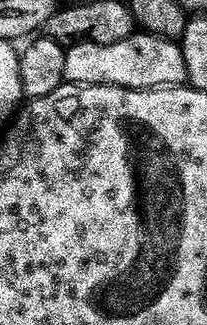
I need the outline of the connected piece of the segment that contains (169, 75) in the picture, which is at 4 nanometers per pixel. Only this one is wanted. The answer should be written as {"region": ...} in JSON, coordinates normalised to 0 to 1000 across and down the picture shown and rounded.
{"region":[[[652,95],[580,129],[386,129],[343,135],[309,166],[309,249],[348,258],[556,258],[585,271],[831,271],[903,255],[874,132],[739,111],[729,98]]]}

